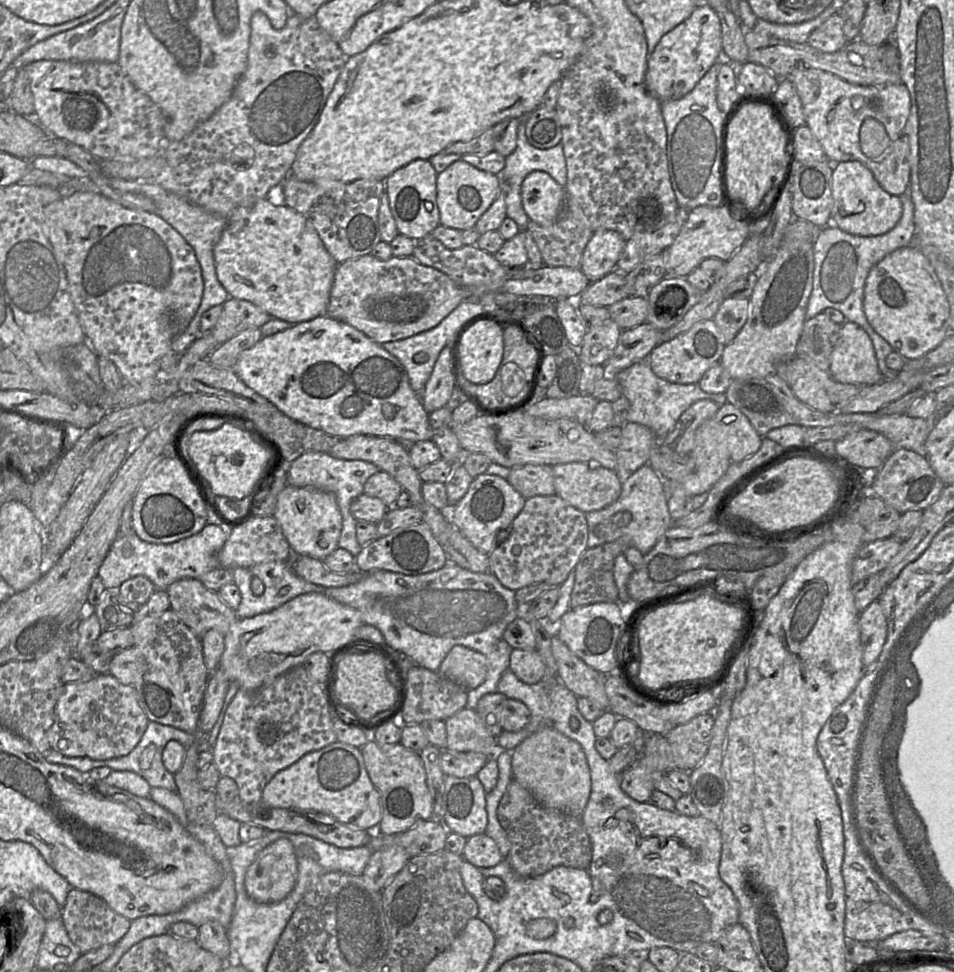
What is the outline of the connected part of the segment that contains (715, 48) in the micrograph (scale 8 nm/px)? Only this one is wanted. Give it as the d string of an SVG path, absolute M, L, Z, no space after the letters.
M697 5L689 18L663 35L647 58L645 83L660 101L680 99L696 86L722 52L722 34L717 12L708 5Z

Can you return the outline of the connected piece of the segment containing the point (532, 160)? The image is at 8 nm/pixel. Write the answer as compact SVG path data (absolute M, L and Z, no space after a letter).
M520 123L517 129L516 147L514 151L505 157L504 169L495 174L499 176L500 190L505 193L506 216L515 221L521 228L525 228L529 218L525 213L521 202L521 184L524 178L532 171L539 170L548 173L563 188L567 181L566 161L562 144L548 149L539 149L532 146L525 135L525 123Z

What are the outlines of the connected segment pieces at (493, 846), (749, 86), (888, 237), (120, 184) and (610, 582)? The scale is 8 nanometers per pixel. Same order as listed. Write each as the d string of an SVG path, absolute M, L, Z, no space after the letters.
M486 833L467 838L462 856L477 868L494 867L503 859L497 844Z
M745 62L737 66L737 82L746 97L771 99L779 80L759 64Z
M910 184L900 199L903 207L902 216L895 227L885 234L858 236L844 232L835 225L820 227L821 232L813 246L813 286L805 314L805 319L808 320L827 308L835 308L844 314L846 321L854 322L862 327L872 340L879 370L884 379L894 379L899 371L894 371L886 365L886 358L894 349L867 320L863 309L864 288L866 278L875 264L898 248L913 244L913 239L916 237Z
M111 178L113 188L122 192L142 194L149 197L156 206L156 214L171 225L192 247L201 268L203 278L203 293L200 305L186 330L179 335L172 344L174 353L181 355L188 346L197 338L200 332L200 319L202 314L209 308L223 304L229 294L219 282L214 262L214 247L221 237L226 226L227 219L221 215L205 210L188 200L171 193L153 181L134 181Z
M621 537L613 542L587 548L574 568L575 583L570 608L618 601L613 574L614 561L631 546L627 537Z

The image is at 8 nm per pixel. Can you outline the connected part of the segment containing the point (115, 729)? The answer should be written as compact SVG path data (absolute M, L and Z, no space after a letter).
M109 673L98 674L86 682L64 685L54 709L48 740L50 749L64 756L108 760L129 754L140 741L148 723L133 686L122 684Z

